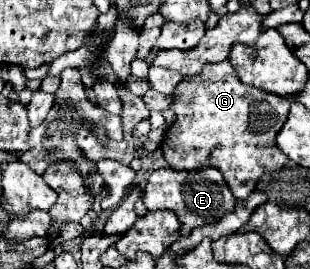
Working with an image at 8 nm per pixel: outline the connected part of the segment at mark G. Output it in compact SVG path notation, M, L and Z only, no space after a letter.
M230 61L210 63L200 75L184 77L174 89L170 109L176 113L176 121L162 141L166 161L176 169L214 165L236 199L246 199L262 173L288 163L288 157L276 149L276 133L288 117L290 101L242 83Z

